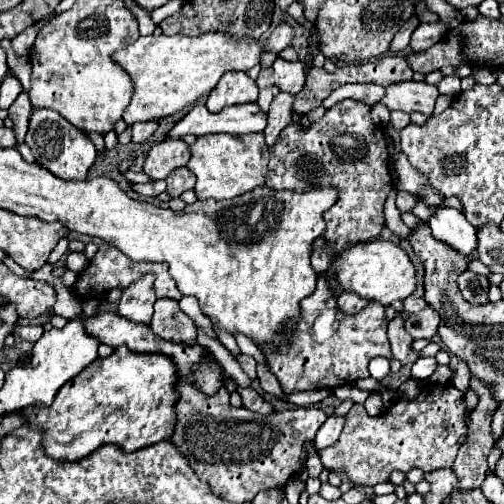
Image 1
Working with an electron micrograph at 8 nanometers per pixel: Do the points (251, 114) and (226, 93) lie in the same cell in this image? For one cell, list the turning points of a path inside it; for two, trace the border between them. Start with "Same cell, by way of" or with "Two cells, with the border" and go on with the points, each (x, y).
Two cells, with the border (205, 105), (205, 107), (207, 107), (207, 109), (211, 113), (219, 113), (219, 111), (222, 111), (225, 107), (257, 102)

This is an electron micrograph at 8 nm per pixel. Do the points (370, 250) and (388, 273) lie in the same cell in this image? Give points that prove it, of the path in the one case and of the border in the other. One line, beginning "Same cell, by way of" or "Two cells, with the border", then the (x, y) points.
Same cell, by way of (383, 252)

